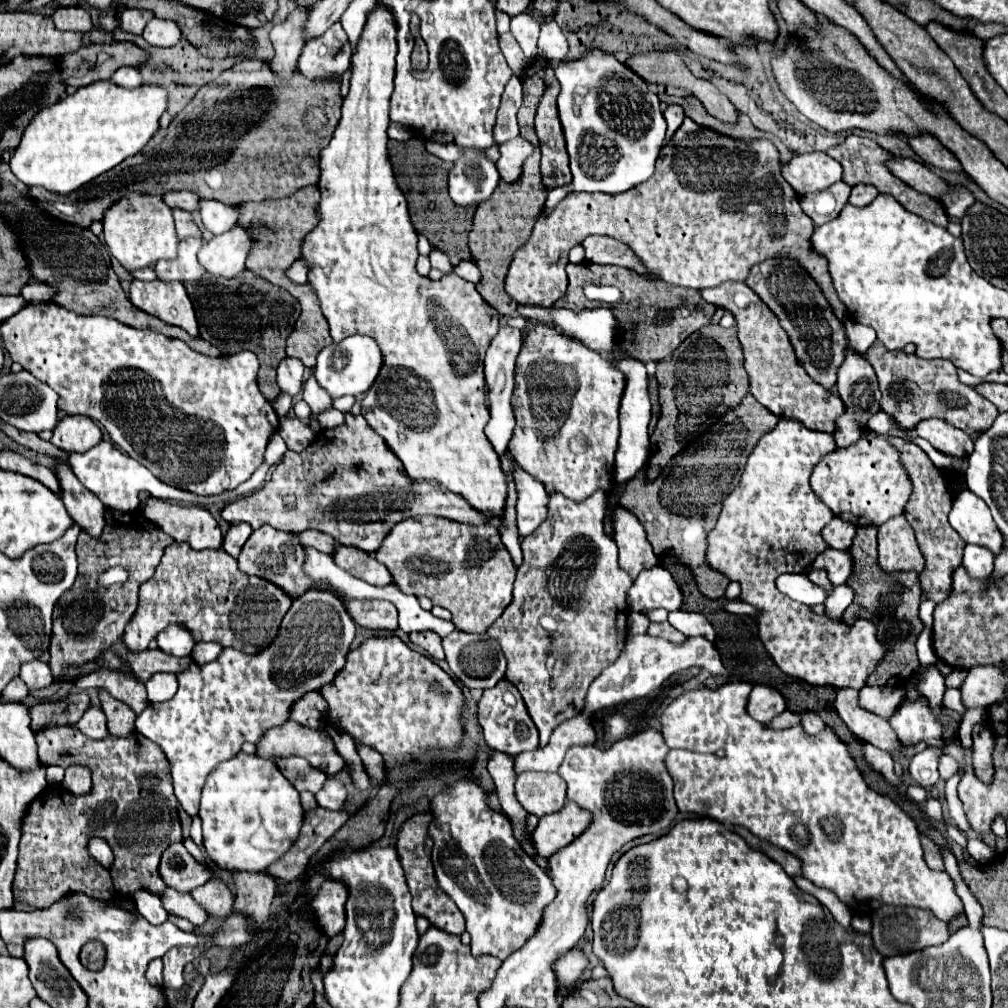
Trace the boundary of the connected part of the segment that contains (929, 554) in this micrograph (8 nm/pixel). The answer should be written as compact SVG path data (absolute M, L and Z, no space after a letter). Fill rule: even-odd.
M892 438L890 442L894 444L894 448L900 454L900 462L914 486L910 500L906 502L906 510L904 516L908 520L908 524L914 528L916 532L916 540L918 546L924 554L926 566L920 572L920 588L922 588L922 600L932 600L932 602L942 602L948 592L950 592L950 584L952 584L952 572L962 564L962 552L964 552L964 540L954 532L954 528L948 522L948 512L952 508L952 502L956 498L956 490L954 490L954 474L942 468L936 468L932 464L932 460L926 456L926 452L922 448L918 448L912 442L906 442L902 438Z

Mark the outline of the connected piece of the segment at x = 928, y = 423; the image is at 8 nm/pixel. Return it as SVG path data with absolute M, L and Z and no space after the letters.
M928 418L916 424L916 434L924 440L928 440L936 450L954 454L954 456L968 456L974 448L972 440L968 434L962 430L946 424L944 420L938 418Z

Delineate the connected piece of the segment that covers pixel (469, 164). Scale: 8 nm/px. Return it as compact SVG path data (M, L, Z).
M474 156L472 160L464 158L454 164L450 170L448 190L450 198L458 206L478 206L482 200L490 200L498 182L500 176L496 166L486 158Z

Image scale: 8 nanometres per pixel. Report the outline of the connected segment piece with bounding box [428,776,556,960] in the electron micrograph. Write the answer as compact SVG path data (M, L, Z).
M464 776L456 780L444 792L432 798L432 822L428 826L428 832L434 842L432 864L436 870L436 882L442 892L446 892L464 914L466 932L472 936L472 954L490 954L500 960L506 960L512 952L522 948L524 942L534 934L542 910L546 904L552 902L552 894L556 894L556 888L552 886L546 870L542 870L516 842L508 816L502 812L494 812L490 804L486 804L486 796L490 796L490 792L482 788L478 778Z

